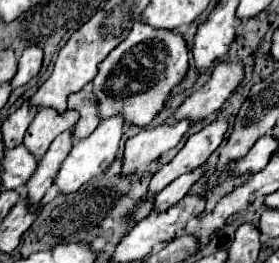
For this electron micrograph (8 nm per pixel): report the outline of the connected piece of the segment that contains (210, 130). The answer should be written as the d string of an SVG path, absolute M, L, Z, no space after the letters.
M216 118L210 124L206 124L198 134L188 136L188 140L186 140L184 148L178 152L178 156L172 162L164 164L158 174L154 174L154 178L150 182L150 190L154 194L158 194L174 178L204 164L210 158L210 154L222 144L226 130L228 130L228 120Z

